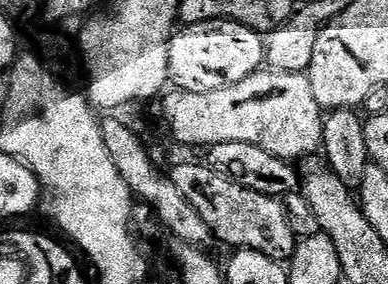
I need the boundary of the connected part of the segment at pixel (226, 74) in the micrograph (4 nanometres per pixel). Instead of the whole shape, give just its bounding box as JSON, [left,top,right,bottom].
[169,19,265,93]

